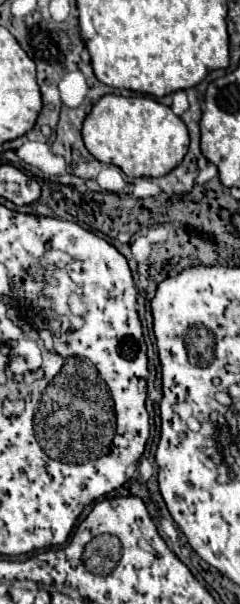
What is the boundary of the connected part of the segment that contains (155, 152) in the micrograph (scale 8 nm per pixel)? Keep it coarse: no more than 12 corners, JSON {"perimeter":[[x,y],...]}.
{"perimeter":[[102,96],[88,152],[130,178],[182,162],[186,124],[146,96]]}

